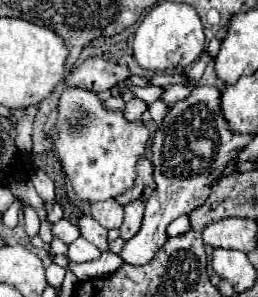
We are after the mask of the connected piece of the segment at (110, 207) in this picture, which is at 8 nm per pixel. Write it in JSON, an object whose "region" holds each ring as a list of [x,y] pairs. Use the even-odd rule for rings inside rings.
{"region":[[[115,199],[97,201],[91,205],[91,217],[105,229],[119,227],[123,223],[123,205],[119,205]]]}

